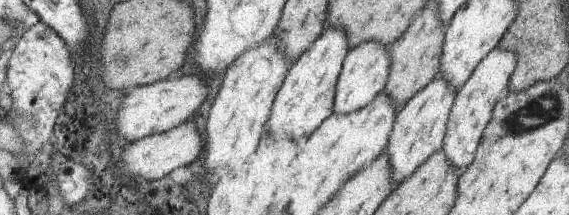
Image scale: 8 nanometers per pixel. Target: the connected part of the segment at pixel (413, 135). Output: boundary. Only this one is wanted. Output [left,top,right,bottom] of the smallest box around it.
[388,75,458,182]

